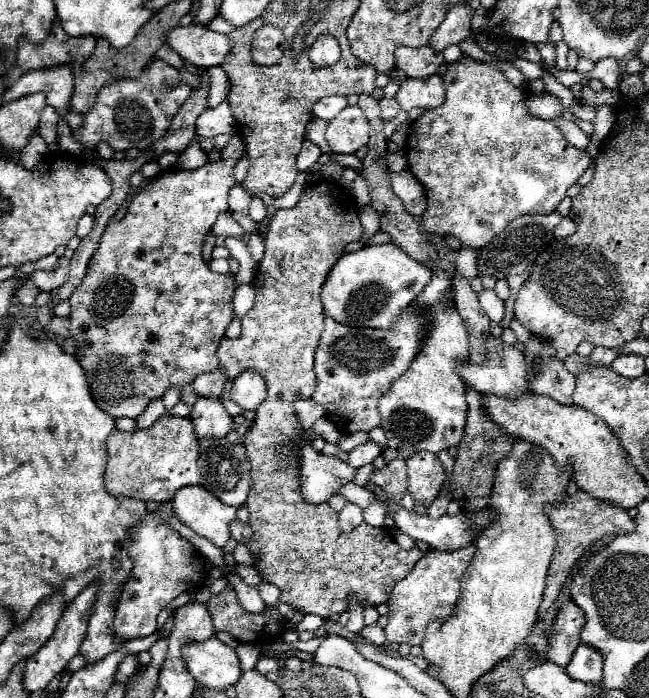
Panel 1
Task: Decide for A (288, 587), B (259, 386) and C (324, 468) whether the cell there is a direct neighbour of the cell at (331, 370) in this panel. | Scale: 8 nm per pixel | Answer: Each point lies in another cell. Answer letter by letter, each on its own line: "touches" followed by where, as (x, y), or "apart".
A: touches (314, 355)
B: apart
C: apart

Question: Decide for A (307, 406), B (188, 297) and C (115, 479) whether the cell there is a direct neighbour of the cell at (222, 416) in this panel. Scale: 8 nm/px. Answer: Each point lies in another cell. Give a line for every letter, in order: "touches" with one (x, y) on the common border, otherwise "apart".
A: apart
B: touches (209, 396)
C: touches (193, 427)

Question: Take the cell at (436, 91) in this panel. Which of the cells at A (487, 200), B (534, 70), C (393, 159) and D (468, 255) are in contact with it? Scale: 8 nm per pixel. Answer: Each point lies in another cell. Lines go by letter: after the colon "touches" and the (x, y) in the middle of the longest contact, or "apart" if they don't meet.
A: touches (444, 94)
B: apart
C: apart
D: apart

